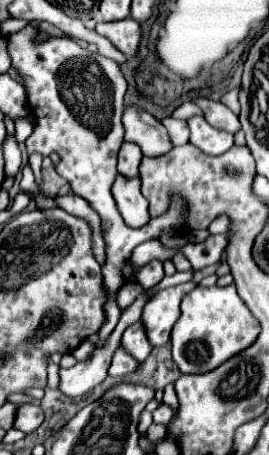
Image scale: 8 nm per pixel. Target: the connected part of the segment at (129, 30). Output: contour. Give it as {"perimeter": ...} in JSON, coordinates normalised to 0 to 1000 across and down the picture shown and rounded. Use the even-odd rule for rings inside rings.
{"perimeter":[[[450,42],[420,51],[361,51],[353,68],[398,81],[472,130],[509,125],[524,90],[524,55],[494,42]]]}

